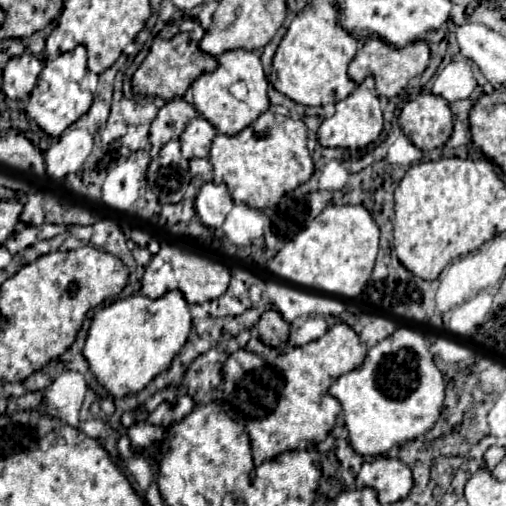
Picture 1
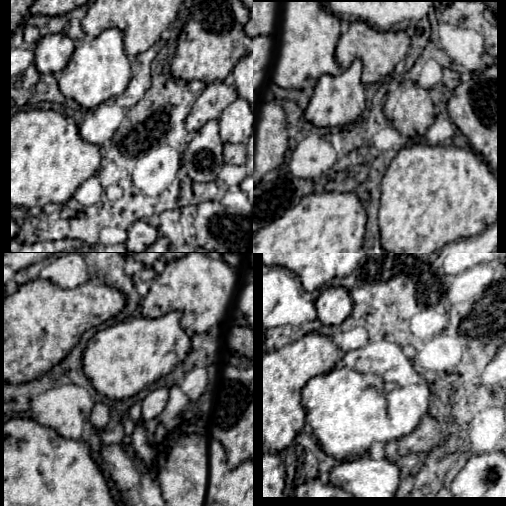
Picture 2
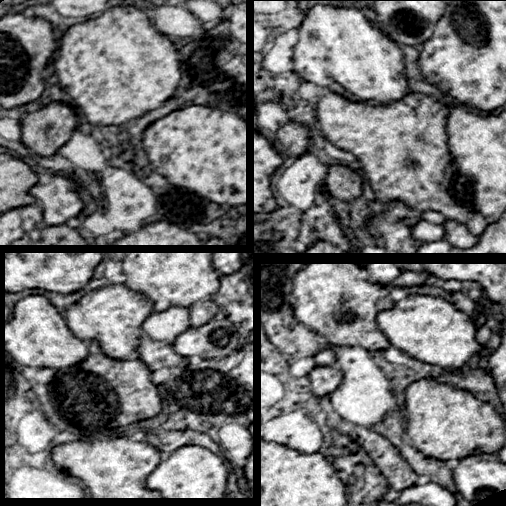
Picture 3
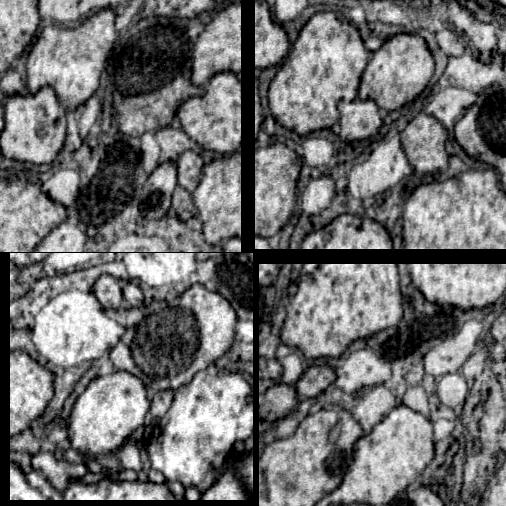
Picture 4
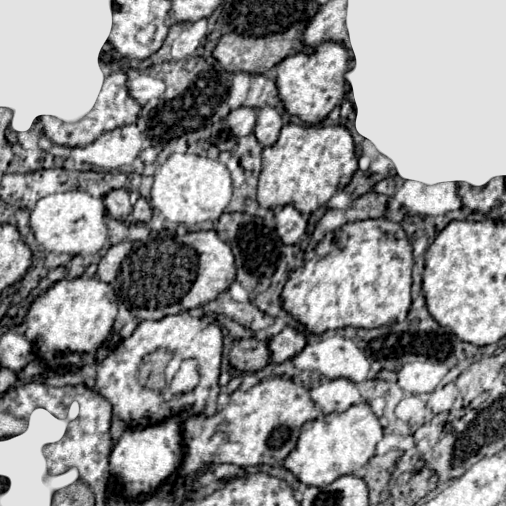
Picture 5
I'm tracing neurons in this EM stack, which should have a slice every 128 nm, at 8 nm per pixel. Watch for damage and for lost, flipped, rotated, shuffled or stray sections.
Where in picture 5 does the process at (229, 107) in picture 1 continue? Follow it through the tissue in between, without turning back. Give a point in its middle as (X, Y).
(310, 85)

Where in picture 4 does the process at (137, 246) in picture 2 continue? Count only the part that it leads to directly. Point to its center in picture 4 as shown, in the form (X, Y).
(109, 293)

